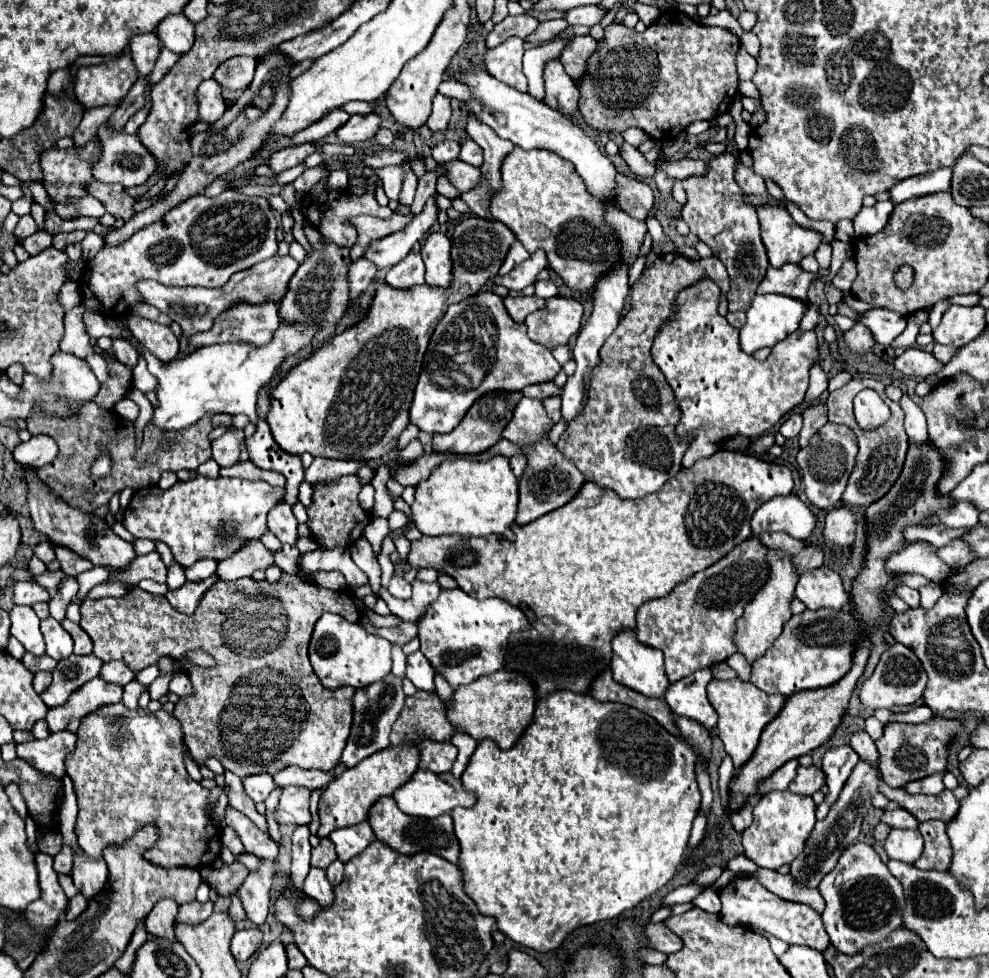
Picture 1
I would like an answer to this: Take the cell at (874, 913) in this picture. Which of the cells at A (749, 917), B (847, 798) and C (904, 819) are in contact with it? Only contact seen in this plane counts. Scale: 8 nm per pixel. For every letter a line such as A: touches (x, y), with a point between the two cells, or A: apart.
A: touches (825, 929)
B: touches (836, 863)
C: apart

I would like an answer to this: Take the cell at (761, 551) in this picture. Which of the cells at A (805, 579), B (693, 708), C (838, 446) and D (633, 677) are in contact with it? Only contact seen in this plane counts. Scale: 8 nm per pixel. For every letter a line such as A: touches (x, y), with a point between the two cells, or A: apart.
A: apart
B: touches (690, 674)
C: apart
D: touches (655, 648)

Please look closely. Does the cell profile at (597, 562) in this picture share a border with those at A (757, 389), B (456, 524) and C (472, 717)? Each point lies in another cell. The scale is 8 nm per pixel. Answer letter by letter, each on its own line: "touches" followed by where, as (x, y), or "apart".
A: touches (702, 458)
B: touches (463, 535)
C: touches (527, 678)

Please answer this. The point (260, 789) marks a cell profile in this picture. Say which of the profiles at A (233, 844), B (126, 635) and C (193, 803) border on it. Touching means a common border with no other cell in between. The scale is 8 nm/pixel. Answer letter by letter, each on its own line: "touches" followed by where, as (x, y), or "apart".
A: apart
B: touches (257, 773)
C: apart

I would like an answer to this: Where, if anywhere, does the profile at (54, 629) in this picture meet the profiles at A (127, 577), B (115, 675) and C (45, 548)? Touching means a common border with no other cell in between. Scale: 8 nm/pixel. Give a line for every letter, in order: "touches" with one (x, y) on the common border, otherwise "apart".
A: apart
B: apart
C: apart

